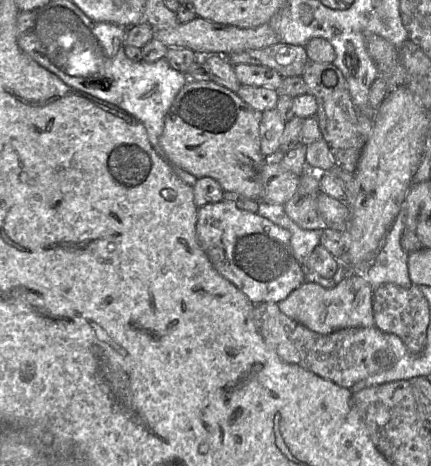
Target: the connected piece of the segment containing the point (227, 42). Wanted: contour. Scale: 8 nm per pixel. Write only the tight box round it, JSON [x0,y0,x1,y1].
[153,17,280,56]

